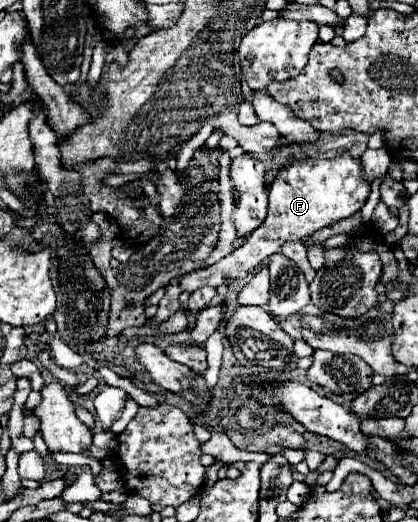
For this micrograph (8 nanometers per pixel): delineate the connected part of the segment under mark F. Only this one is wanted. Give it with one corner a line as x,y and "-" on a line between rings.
342,152
336,158
312,158
310,162
296,162
280,168
274,182
270,184
270,206
262,226
258,226
246,238
246,242
230,256
222,258
220,262
208,268
198,268
188,274
182,274
180,290
194,292
198,286
216,288
226,276
232,280
244,278
254,266
278,252
282,242
302,240
324,226
330,226
342,218
356,214
364,206
372,188
372,184
360,172
362,160
354,158
350,152

